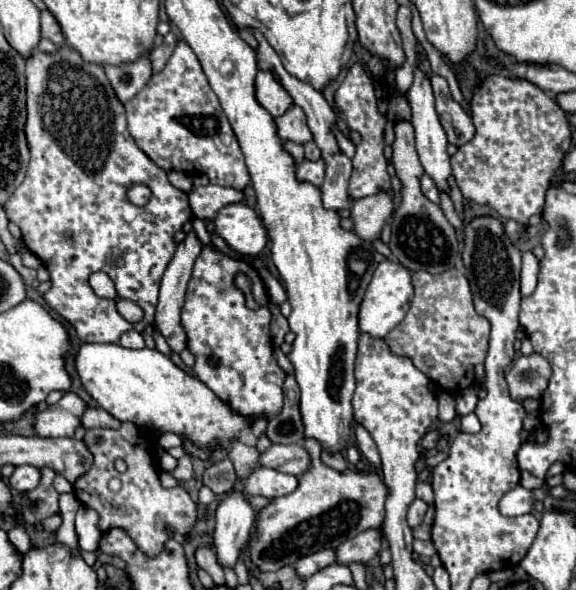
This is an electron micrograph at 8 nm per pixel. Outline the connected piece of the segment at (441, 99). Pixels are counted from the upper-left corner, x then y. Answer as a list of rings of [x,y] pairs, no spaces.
[[[432,76],[432,88],[436,96],[436,112],[440,116],[440,124],[448,136],[448,142],[454,146],[466,144],[470,138],[474,138],[474,124],[470,116],[464,112],[464,108],[452,98],[446,78]]]

